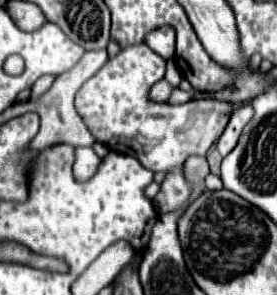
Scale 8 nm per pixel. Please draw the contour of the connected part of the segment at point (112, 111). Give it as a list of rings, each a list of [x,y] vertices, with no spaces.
[[[131,44],[119,50],[117,56],[109,58],[105,66],[91,76],[77,92],[75,96],[75,110],[91,130],[91,134],[111,150],[119,154],[129,154],[137,158],[145,168],[151,172],[167,172],[161,192],[153,198],[159,212],[171,212],[177,210],[191,194],[191,186],[183,176],[183,162],[191,154],[205,156],[207,150],[213,146],[213,142],[223,134],[229,116],[231,116],[231,104],[229,102],[219,102],[219,100],[189,100],[185,104],[167,104],[167,102],[153,102],[149,98],[151,86],[165,76],[165,60],[157,56],[149,46],[145,44]]]

